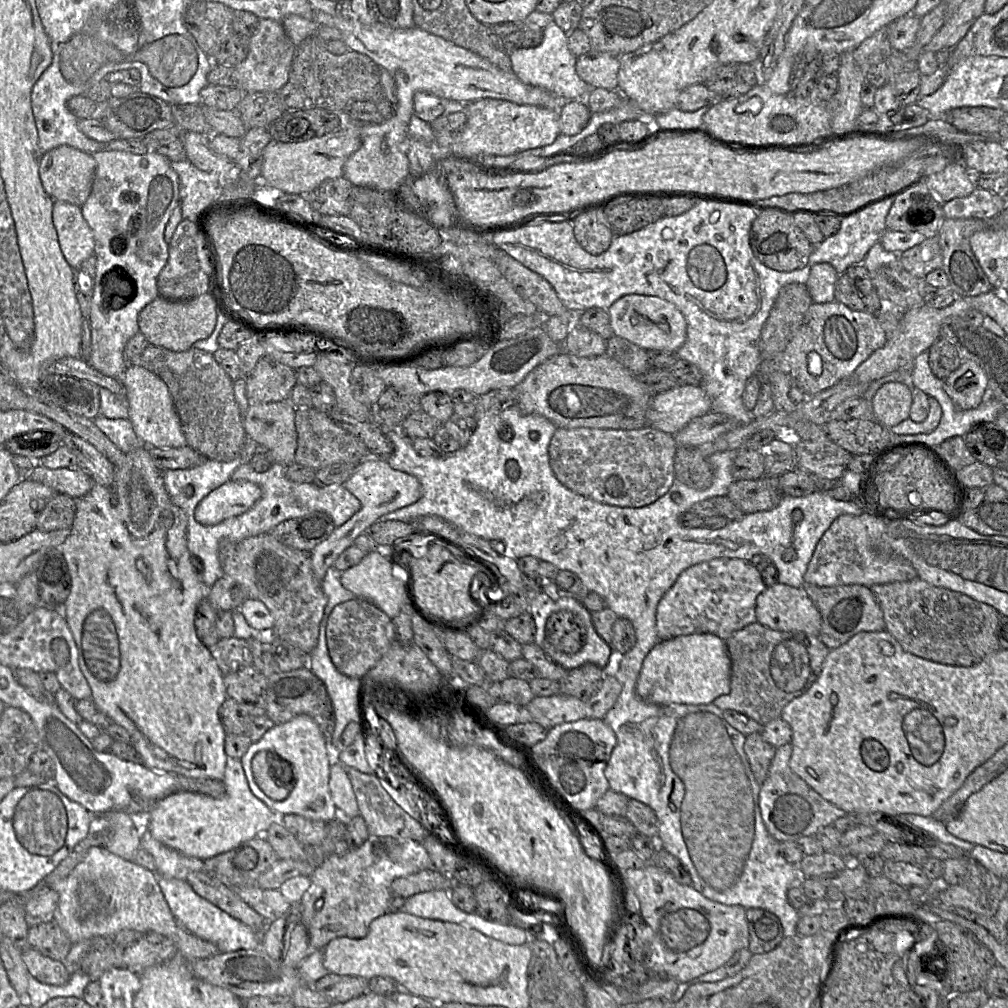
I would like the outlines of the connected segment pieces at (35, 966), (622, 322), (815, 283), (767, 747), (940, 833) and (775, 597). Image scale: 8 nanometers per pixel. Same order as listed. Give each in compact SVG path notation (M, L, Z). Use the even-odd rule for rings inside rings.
M31 946L22 951L22 958L28 972L42 983L64 985L70 978L72 969L64 961L44 956Z
M624 295L608 308L608 313L615 335L646 350L657 349L676 352L687 338L687 322L682 312L675 304L657 296Z
M817 263L812 266L808 281L805 284L815 304L835 301L835 286L839 274L829 263Z
M754 732L745 737L743 749L754 778L759 784L762 784L767 778L776 748L766 742L761 733Z
M900 814L892 816L896 817L900 823L920 828L916 829L919 833L923 833L928 837L935 837L939 842L959 847L965 854L969 854L975 846L970 842L961 840L950 834L946 830L945 825L935 820L932 816L920 816L916 814Z
M776 584L756 598L756 623L780 632L819 636L821 615L801 588Z

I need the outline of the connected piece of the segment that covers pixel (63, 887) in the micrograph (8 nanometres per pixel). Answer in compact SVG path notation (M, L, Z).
M93 846L65 878L50 886L59 894L53 920L73 944L93 938L110 938L121 930L132 929L144 934L155 932L172 939L178 948L178 956L185 959L204 959L219 954L215 944L179 925L161 891L158 877L156 872L121 858L104 846Z

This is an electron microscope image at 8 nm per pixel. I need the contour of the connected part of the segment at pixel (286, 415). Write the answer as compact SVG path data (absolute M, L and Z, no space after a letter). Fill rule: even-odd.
M289 401L251 404L243 416L247 438L268 447L274 462L289 466L295 462L297 409Z

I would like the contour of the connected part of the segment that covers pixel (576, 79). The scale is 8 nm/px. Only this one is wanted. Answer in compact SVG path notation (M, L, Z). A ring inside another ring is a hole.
M554 20L543 29L544 38L540 45L533 48L518 48L510 53L511 70L525 84L542 87L567 100L584 100L590 86L576 72L577 57L568 48L568 34Z

